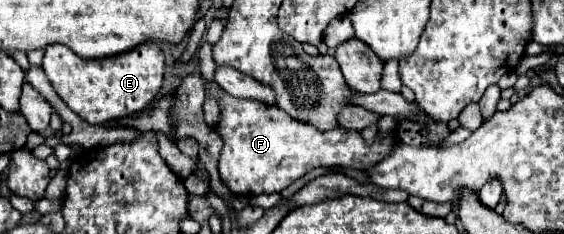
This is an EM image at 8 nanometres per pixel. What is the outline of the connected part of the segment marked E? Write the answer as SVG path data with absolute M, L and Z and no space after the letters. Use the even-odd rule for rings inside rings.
M156 42L136 46L132 52L124 52L112 58L84 60L62 44L46 48L42 68L64 104L82 116L90 124L106 124L116 118L140 112L154 100L162 86L164 76L164 54Z

